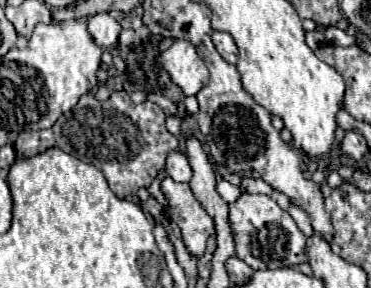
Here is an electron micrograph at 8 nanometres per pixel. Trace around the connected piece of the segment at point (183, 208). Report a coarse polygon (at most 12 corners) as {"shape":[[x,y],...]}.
{"shape":[[165,177],[161,191],[187,249],[199,257],[213,221],[187,183]]}

